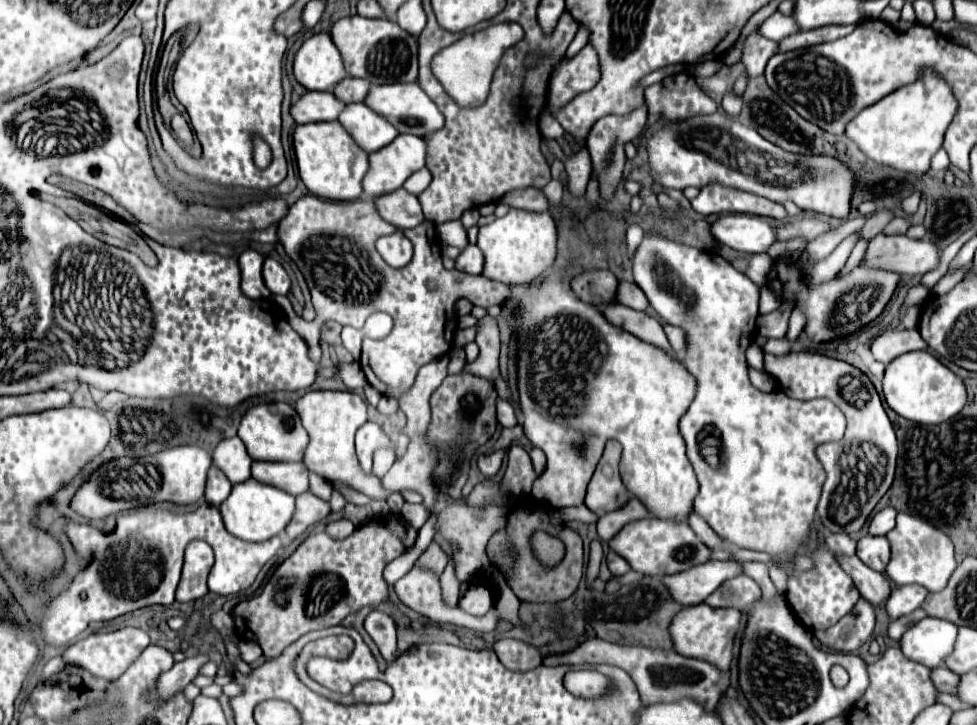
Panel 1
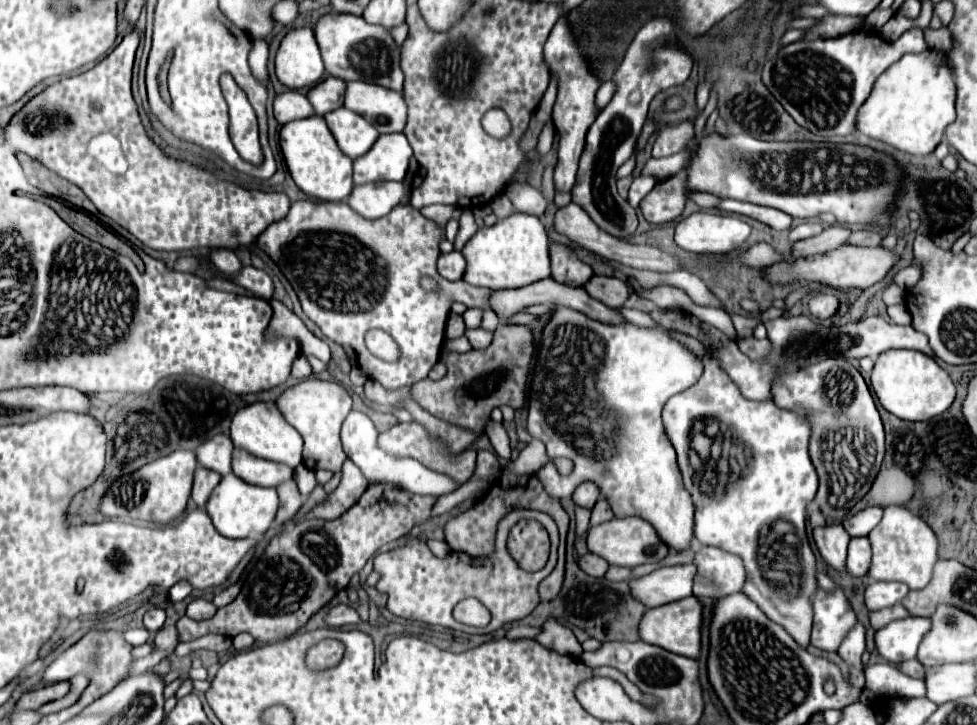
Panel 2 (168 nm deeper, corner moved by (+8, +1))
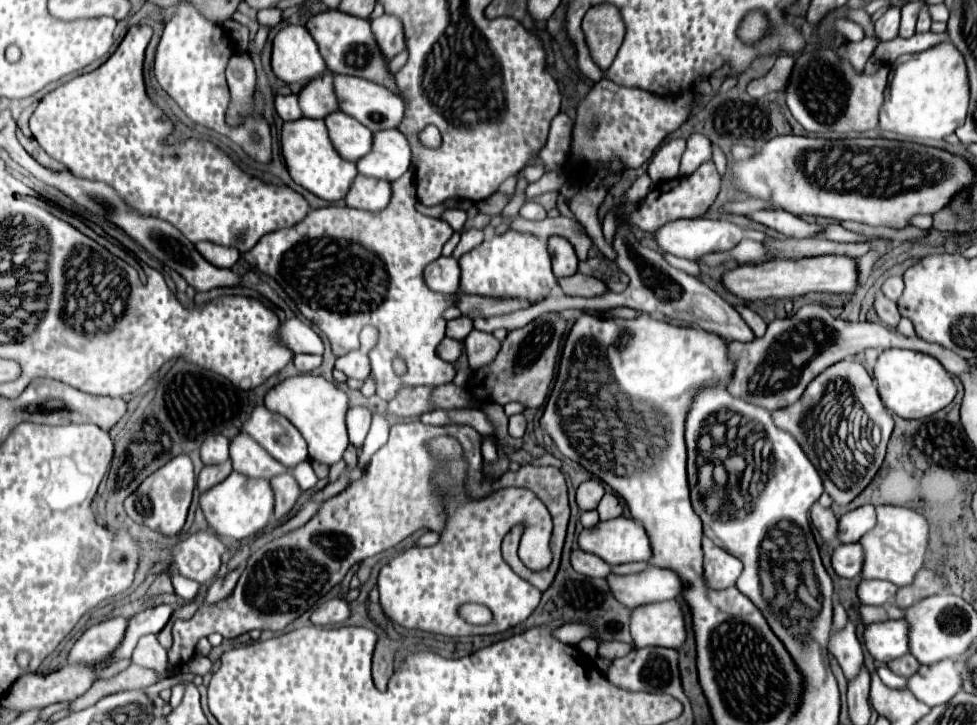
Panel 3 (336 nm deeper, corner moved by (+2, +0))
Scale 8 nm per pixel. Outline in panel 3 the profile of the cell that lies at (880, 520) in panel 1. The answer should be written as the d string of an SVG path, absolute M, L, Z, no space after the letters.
M863 505L853 511L847 511L839 519L839 529L837 529L837 539L841 543L857 543L863 533L867 533L871 527L875 527L875 507L873 505Z

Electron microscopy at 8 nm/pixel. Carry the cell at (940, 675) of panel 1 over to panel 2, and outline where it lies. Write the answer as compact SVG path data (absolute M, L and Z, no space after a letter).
M919 660L903 662L903 664L901 664L901 672L907 674L907 676L911 676L911 678L919 678L919 680L925 678L925 666L923 666Z

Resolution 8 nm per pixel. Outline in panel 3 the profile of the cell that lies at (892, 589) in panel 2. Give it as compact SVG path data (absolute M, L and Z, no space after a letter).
M863 579L857 585L857 597L863 605L883 605L891 603L891 597L897 593L897 587L891 581L879 581L879 579Z

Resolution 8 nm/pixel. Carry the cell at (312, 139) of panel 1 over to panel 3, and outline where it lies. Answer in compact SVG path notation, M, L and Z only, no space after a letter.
M301 117L297 121L283 123L281 151L283 151L283 159L285 159L291 179L297 185L301 185L303 189L307 189L309 193L313 193L325 201L343 199L357 175L355 163L345 161L339 157L339 153L335 153L331 141L329 141L329 135L327 135L327 127L321 119Z

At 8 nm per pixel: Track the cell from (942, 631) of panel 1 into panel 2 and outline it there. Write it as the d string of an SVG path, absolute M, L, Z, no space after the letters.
M909 616L905 620L893 620L885 628L875 632L875 646L887 662L905 662L917 658L919 644L931 630L929 618Z

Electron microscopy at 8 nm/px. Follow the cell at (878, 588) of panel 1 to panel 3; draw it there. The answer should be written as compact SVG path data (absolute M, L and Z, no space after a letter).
M813 503L813 507L811 507L811 521L813 521L813 525L817 527L817 531L821 533L821 537L827 543L835 543L837 545L837 539L835 539L837 517L833 515L833 511L829 507L821 507L819 503Z

